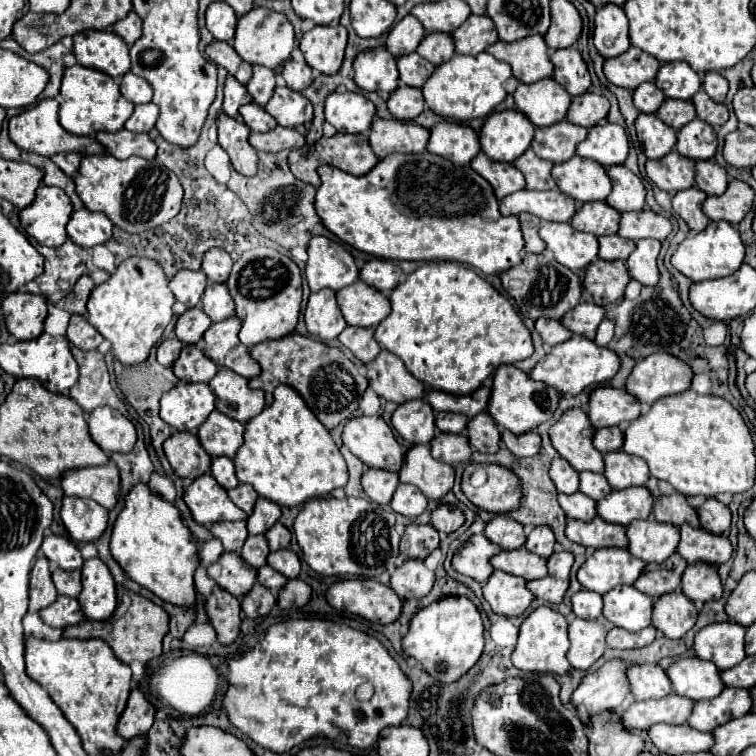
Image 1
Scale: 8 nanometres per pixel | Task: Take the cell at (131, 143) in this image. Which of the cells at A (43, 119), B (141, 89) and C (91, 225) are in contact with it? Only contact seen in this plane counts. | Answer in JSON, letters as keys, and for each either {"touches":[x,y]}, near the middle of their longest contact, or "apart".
{"A":{"touches":[100,143]},"B":"apart","C":"apart"}

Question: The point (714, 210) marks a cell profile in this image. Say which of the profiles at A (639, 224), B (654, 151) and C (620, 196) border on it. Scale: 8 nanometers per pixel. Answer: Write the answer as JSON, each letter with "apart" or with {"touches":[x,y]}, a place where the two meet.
{"A":"apart","B":"apart","C":"apart"}

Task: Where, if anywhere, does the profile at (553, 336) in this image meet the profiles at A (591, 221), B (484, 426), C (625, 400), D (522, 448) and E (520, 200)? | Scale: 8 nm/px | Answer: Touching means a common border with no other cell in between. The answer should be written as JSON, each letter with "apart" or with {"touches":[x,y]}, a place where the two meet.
{"A":"apart","B":"apart","C":"apart","D":"apart","E":"apart"}

